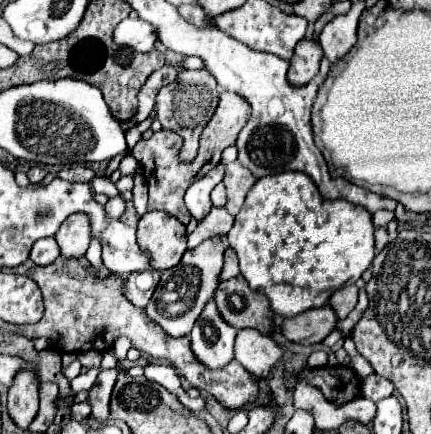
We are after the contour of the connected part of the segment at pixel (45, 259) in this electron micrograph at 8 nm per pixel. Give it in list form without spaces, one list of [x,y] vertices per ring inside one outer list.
[[[54,238],[38,240],[30,250],[30,260],[38,266],[46,266],[46,264],[54,262],[58,256],[60,256],[60,250],[58,250],[58,244]]]

